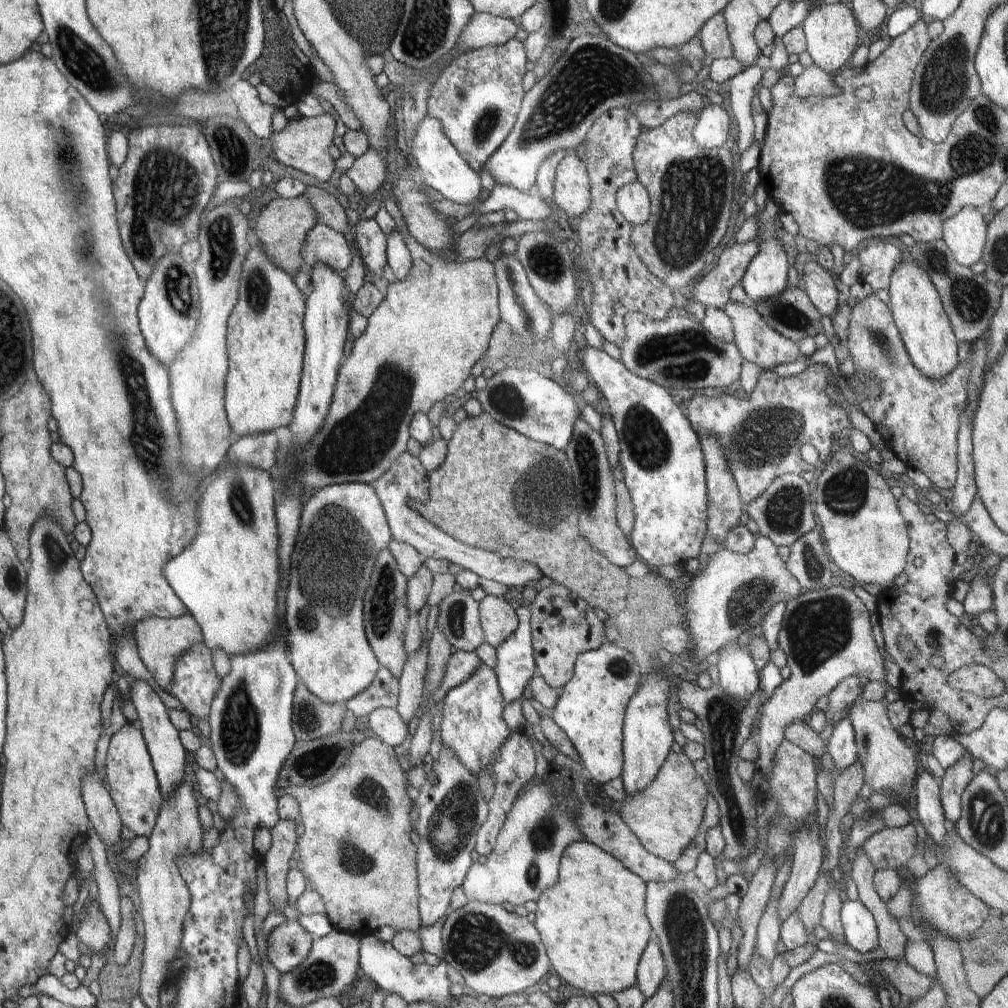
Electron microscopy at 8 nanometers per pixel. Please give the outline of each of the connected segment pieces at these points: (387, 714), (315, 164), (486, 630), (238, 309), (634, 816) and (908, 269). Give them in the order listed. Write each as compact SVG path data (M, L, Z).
M378 708L369 716L370 728L385 744L394 748L407 740L409 730L407 722L392 708Z
M329 111L322 116L307 118L302 116L301 120L290 121L288 127L282 131L274 131L271 135L272 155L282 165L300 170L314 177L321 185L329 182L334 174L334 160L329 154L330 145L334 142L336 120L333 113Z
M487 595L479 602L479 618L485 642L496 649L519 626L515 610L502 597Z
M262 245L250 248L242 262L238 304L228 318L226 334L229 372L225 410L234 439L291 424L306 347L303 328L306 300L294 278L266 255Z
M671 751L648 787L625 796L619 816L648 853L675 865L697 836L709 794L686 754Z
M909 252L903 253L903 262L892 274L890 311L895 326L912 365L924 376L940 381L958 366L958 340L944 311L940 296L930 278L913 262Z

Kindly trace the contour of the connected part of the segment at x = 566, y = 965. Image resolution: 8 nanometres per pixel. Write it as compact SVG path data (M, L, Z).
M579 841L570 844L562 856L559 865L559 878L554 887L545 889L540 896L540 899L536 904L536 918L533 924L536 930L538 930L539 936L541 937L542 943L544 944L549 962L551 963L552 972L555 973L559 978L565 980L568 984L584 990L584 992L590 992L590 994L608 994L612 995L632 986L637 985L637 969L643 954L646 950L647 945L650 942L650 936L653 929L649 924L648 918L645 914L645 895L646 895L647 884L640 876L633 874L628 868L625 868L620 861L613 858L610 854L602 851L598 846L589 843L588 841Z

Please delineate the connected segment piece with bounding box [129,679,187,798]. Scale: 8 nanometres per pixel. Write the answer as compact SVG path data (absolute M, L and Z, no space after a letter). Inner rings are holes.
M136 679L131 686L129 700L133 703L138 719L142 723L141 732L151 757L161 794L164 798L184 780L184 764L187 751L179 740L179 731L170 722L168 708L160 700L160 696L154 691L154 688L145 679Z

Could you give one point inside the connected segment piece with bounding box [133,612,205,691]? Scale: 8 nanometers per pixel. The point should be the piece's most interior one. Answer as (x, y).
(160, 642)

